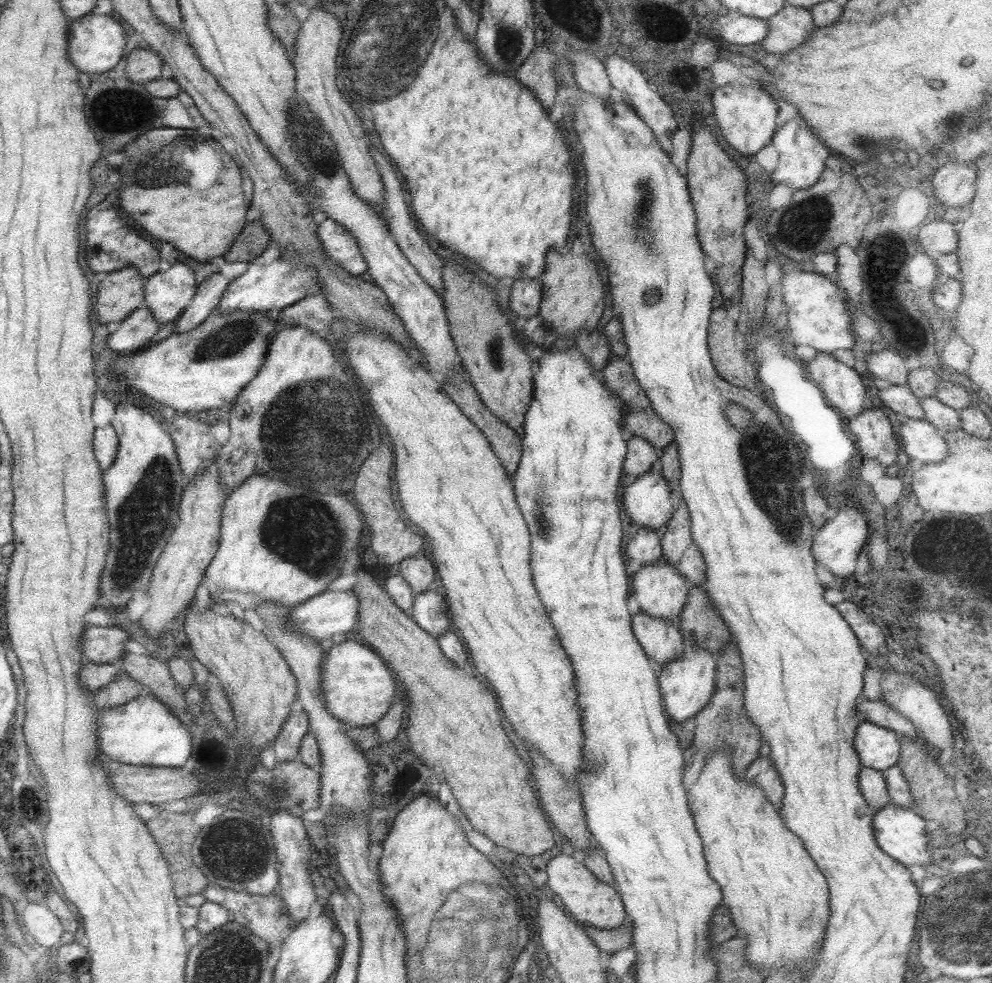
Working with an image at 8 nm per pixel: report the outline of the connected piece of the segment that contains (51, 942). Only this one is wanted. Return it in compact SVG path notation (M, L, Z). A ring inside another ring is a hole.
M27 903L21 916L31 945L45 950L61 944L59 937L64 930L59 919L46 906Z

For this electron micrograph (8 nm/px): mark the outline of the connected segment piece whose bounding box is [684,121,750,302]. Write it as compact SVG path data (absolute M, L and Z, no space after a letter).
M695 121L691 129L691 149L687 153L685 180L695 216L696 238L701 250L713 260L715 281L723 300L733 301L729 296L741 290L741 265L745 258L745 242L742 229L750 216L750 206L745 204L747 179L743 169L729 157L711 133L711 129L699 121Z

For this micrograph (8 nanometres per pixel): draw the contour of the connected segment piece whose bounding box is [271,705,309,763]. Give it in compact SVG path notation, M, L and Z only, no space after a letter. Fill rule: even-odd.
M299 705L290 710L285 718L277 737L272 741L276 762L298 759L298 747L303 735L309 730L305 714L299 710Z

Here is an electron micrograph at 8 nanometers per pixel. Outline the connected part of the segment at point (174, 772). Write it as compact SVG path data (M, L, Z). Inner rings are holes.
M101 756L99 765L107 771L107 777L111 781L111 787L117 795L131 804L147 802L147 804L163 804L171 800L185 799L186 797L199 792L201 784L197 780L197 774L183 775L180 767L177 768L159 768L159 767L136 767L128 764L108 760Z

